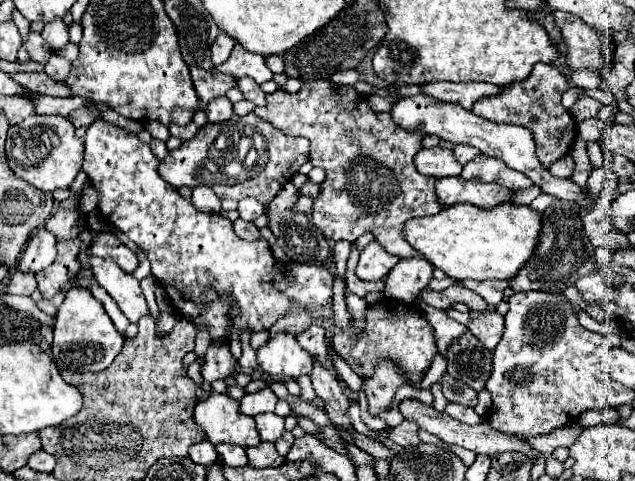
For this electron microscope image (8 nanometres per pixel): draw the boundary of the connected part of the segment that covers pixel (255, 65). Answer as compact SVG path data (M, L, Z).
M235 43L233 51L231 51L231 57L217 67L219 71L223 73L231 73L235 77L251 77L255 79L259 85L273 79L273 73L271 69L267 67L265 63L265 57L263 55L249 55L247 49L243 49L239 43Z

